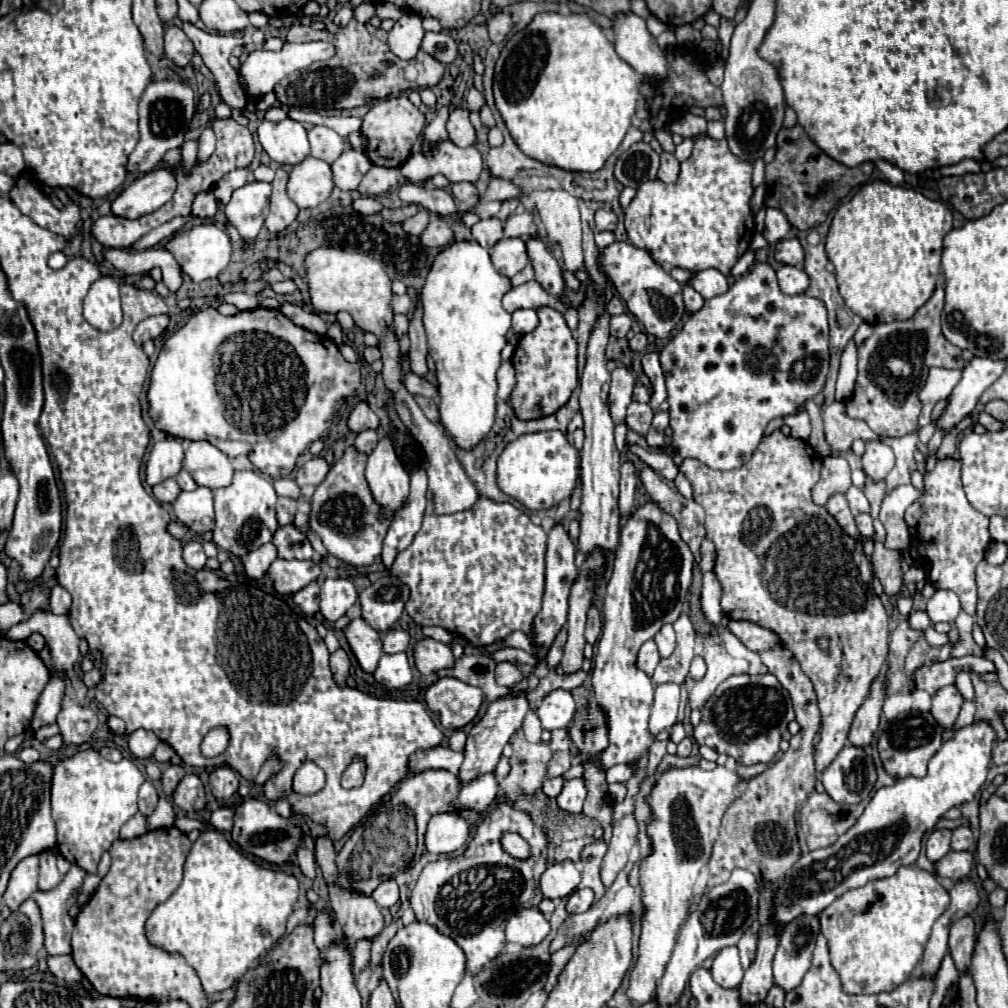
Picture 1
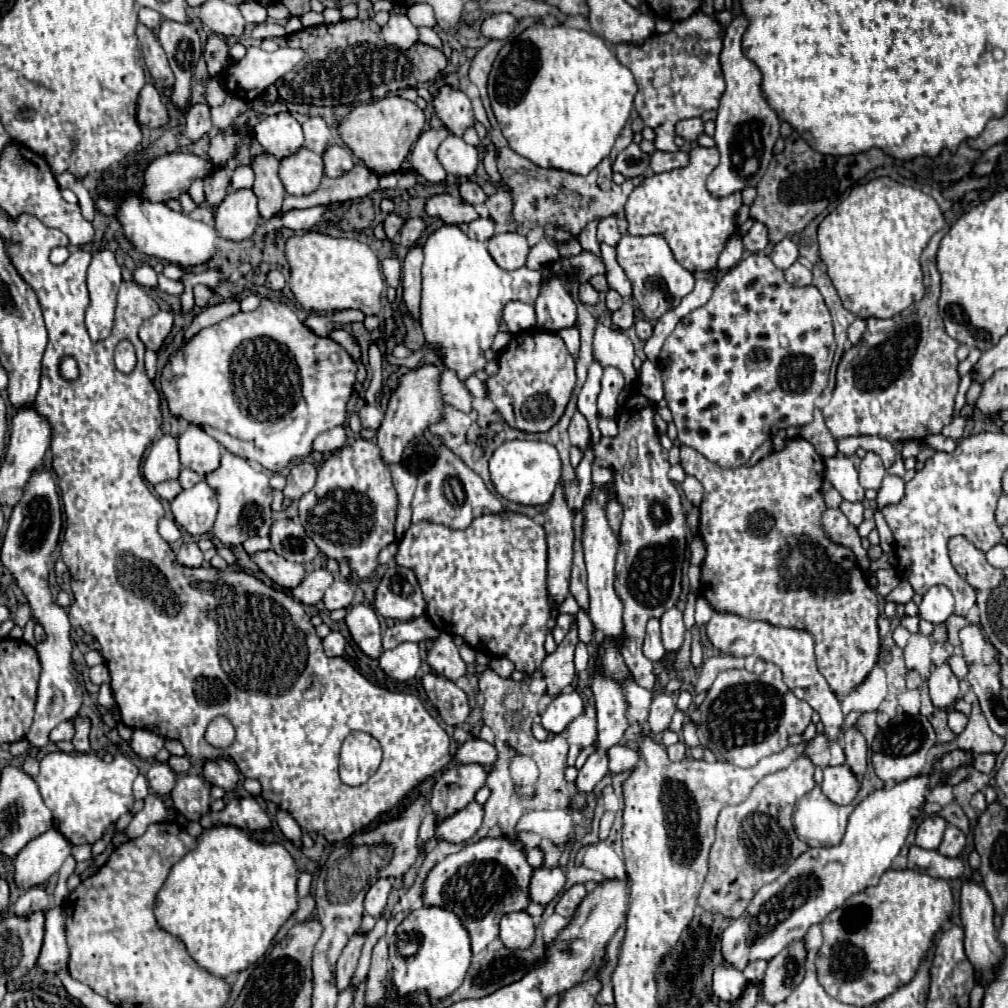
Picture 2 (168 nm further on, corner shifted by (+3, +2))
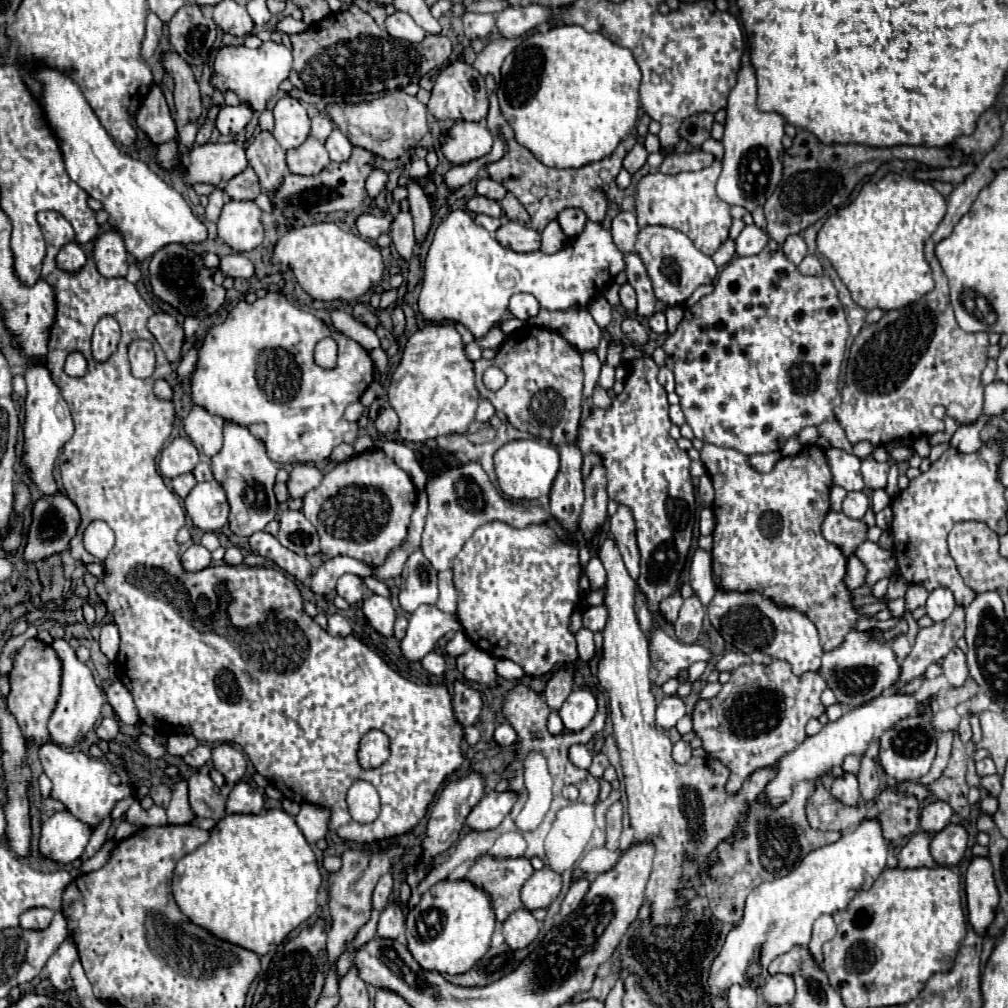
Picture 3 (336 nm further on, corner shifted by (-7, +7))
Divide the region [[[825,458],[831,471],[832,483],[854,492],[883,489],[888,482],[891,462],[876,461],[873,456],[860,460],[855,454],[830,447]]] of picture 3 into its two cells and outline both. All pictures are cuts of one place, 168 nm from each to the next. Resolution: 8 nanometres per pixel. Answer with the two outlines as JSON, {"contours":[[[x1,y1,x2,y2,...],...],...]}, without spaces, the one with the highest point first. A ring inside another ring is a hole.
{"contours":[[[830,447,825,450,825,458,831,471,832,483,843,487,845,491,854,492,866,489,860,467,862,460,855,454]],[[873,456,862,459,860,471,867,491,883,489,888,482,888,473,891,462,876,461]]]}

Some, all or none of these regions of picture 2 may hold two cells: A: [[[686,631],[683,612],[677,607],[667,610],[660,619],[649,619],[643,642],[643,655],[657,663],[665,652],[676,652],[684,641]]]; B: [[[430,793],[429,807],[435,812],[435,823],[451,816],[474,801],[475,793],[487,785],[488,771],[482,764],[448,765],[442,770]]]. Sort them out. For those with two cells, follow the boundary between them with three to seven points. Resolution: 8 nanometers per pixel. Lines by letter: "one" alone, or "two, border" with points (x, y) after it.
A: two, border (660, 619), (660, 638), (662, 646), (666, 651)
B: one

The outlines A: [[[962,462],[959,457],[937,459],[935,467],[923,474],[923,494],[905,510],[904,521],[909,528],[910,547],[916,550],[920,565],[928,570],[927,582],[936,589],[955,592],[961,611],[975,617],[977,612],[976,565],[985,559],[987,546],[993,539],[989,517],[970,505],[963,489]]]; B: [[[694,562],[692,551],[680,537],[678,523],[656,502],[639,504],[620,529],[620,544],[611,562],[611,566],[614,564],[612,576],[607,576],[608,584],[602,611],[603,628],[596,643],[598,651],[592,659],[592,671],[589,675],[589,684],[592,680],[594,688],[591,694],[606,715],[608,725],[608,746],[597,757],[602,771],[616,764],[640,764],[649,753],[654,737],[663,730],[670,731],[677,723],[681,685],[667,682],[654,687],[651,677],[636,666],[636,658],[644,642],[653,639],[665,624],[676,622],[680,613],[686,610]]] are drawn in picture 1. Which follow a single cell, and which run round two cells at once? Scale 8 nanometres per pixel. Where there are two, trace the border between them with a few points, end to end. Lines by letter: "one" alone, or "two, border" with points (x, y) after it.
A: one
B: two, border (655, 687), (647, 724), (648, 731), (653, 738)

